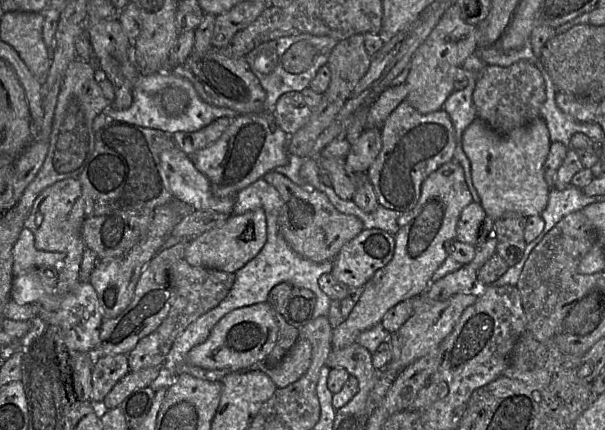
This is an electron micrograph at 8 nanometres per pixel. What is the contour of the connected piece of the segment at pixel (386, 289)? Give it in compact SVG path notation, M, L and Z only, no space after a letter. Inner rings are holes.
M455 160L443 164L423 181L412 219L394 235L395 251L391 261L374 273L348 318L332 329L332 350L356 343L362 332L379 324L396 304L425 293L433 274L448 257L449 245L456 240L461 212L472 202L463 167Z

